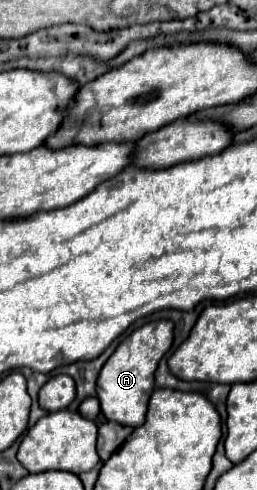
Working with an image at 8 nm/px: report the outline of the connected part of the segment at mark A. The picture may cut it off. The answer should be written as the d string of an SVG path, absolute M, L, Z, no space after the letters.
M170 320L144 324L142 328L134 330L128 336L128 340L124 340L114 350L114 354L106 360L96 382L96 396L100 400L100 408L106 420L114 420L118 424L132 426L132 428L144 422L148 400L154 390L154 372L162 356L172 346L172 330L174 330L174 324Z

